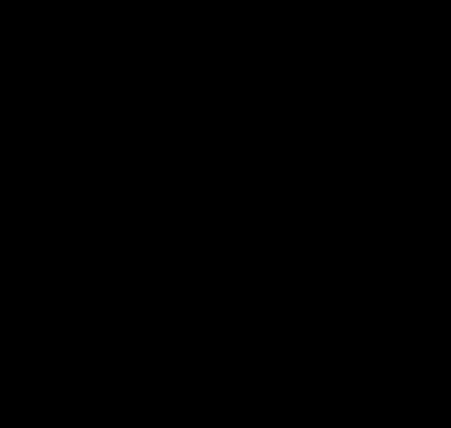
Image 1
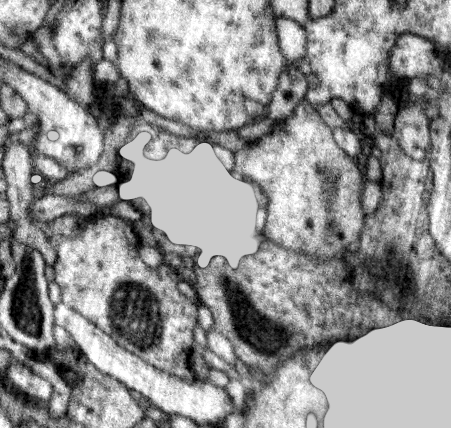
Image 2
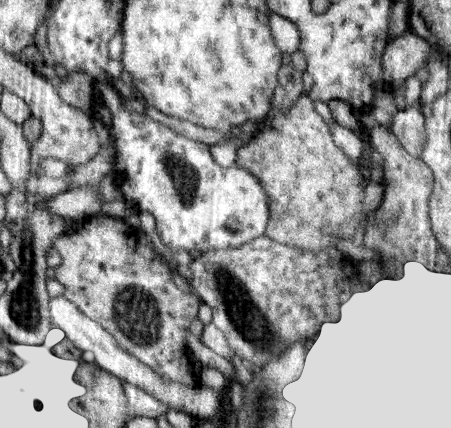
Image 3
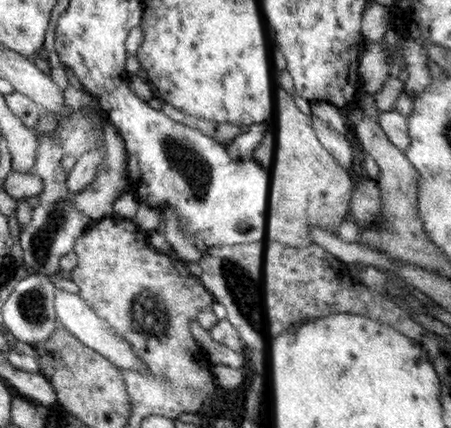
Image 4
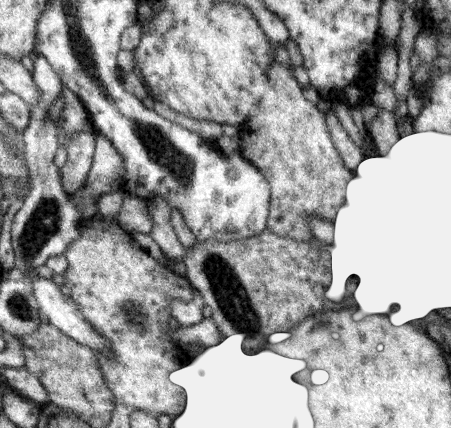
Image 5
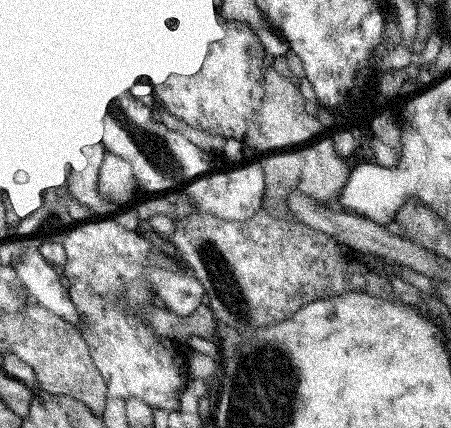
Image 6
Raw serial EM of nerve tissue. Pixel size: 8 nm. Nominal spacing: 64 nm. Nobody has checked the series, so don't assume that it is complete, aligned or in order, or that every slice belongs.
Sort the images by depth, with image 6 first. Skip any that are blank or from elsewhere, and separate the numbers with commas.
6, 5, 4, 3, 2

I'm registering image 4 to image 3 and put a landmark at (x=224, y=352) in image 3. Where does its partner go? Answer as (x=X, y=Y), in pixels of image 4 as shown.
(x=242, y=351)

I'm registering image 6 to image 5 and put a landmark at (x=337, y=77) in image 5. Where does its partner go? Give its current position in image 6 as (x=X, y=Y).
(x=343, y=94)

